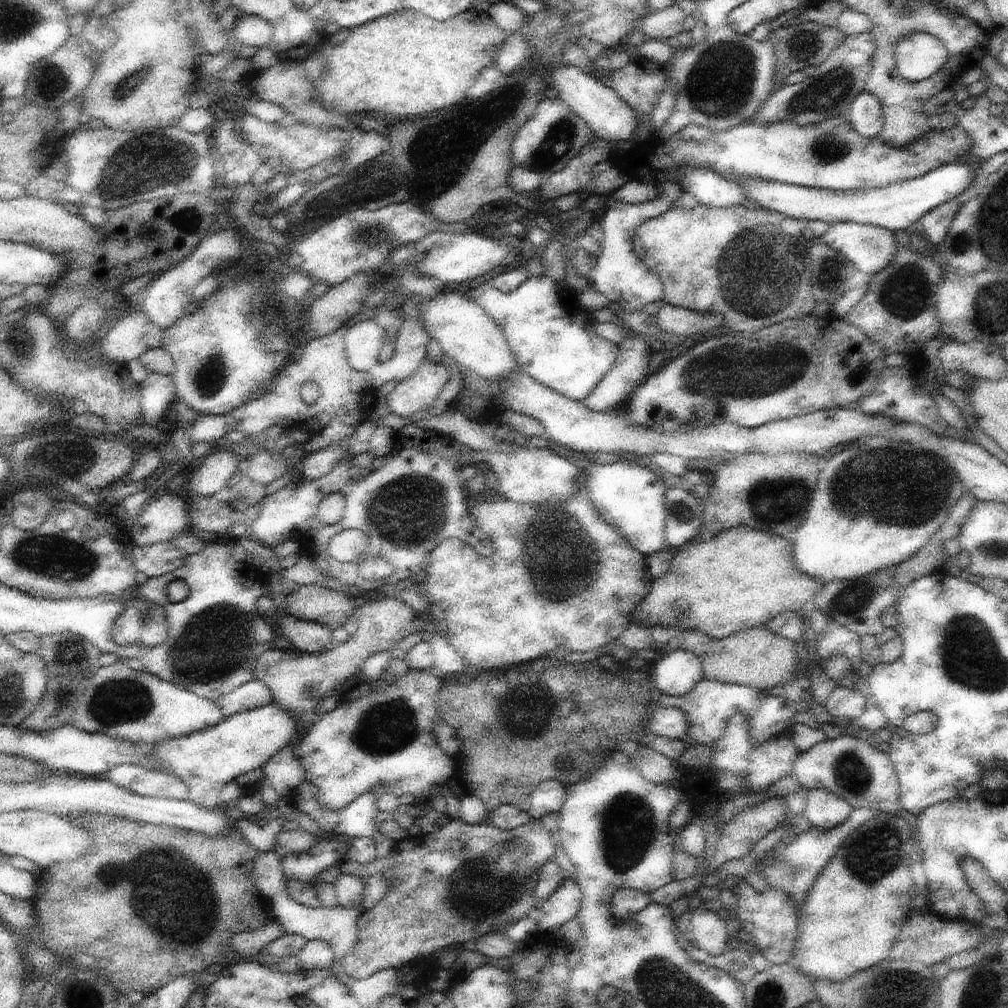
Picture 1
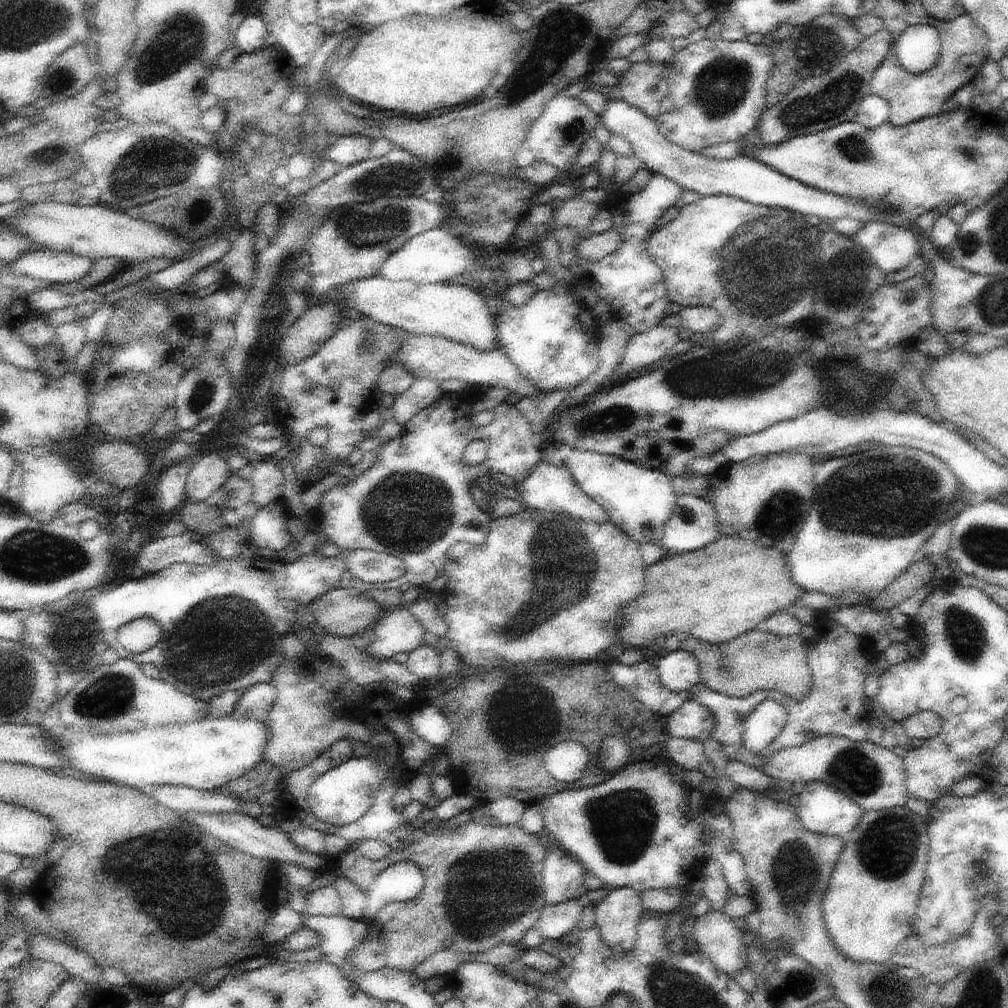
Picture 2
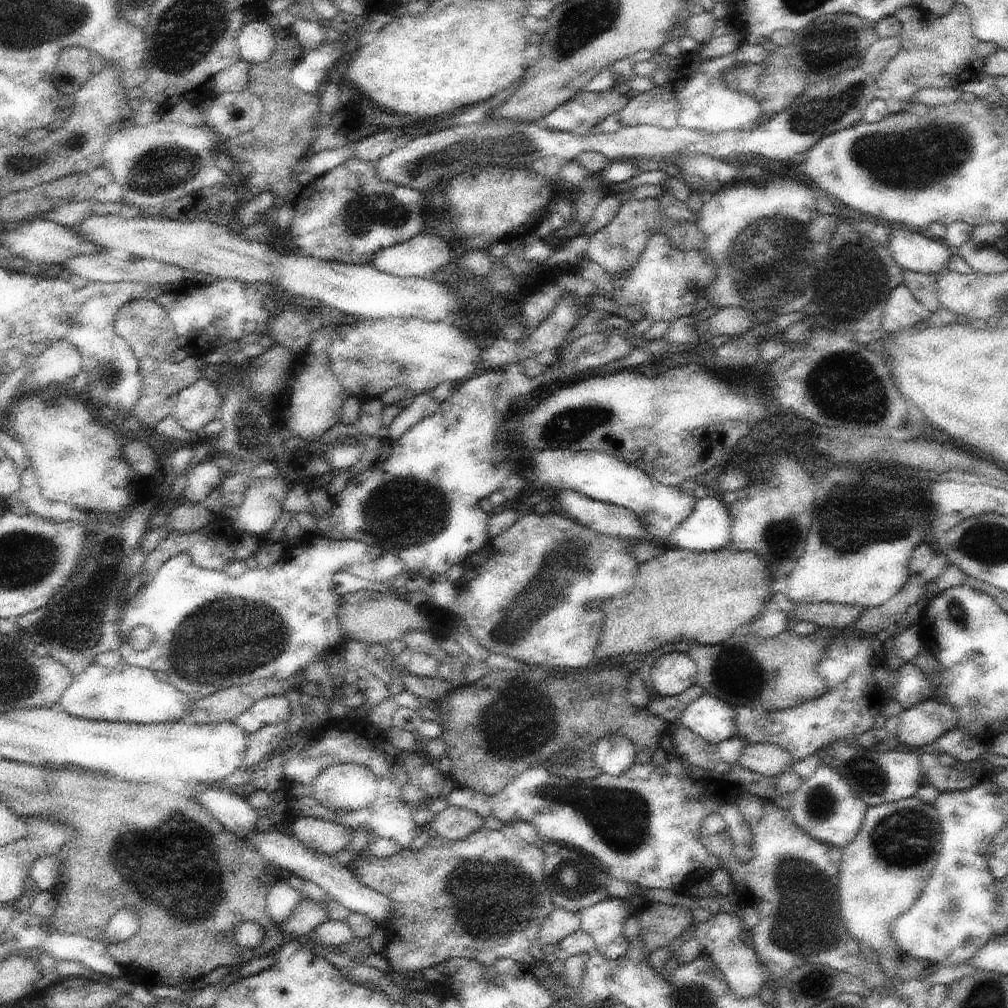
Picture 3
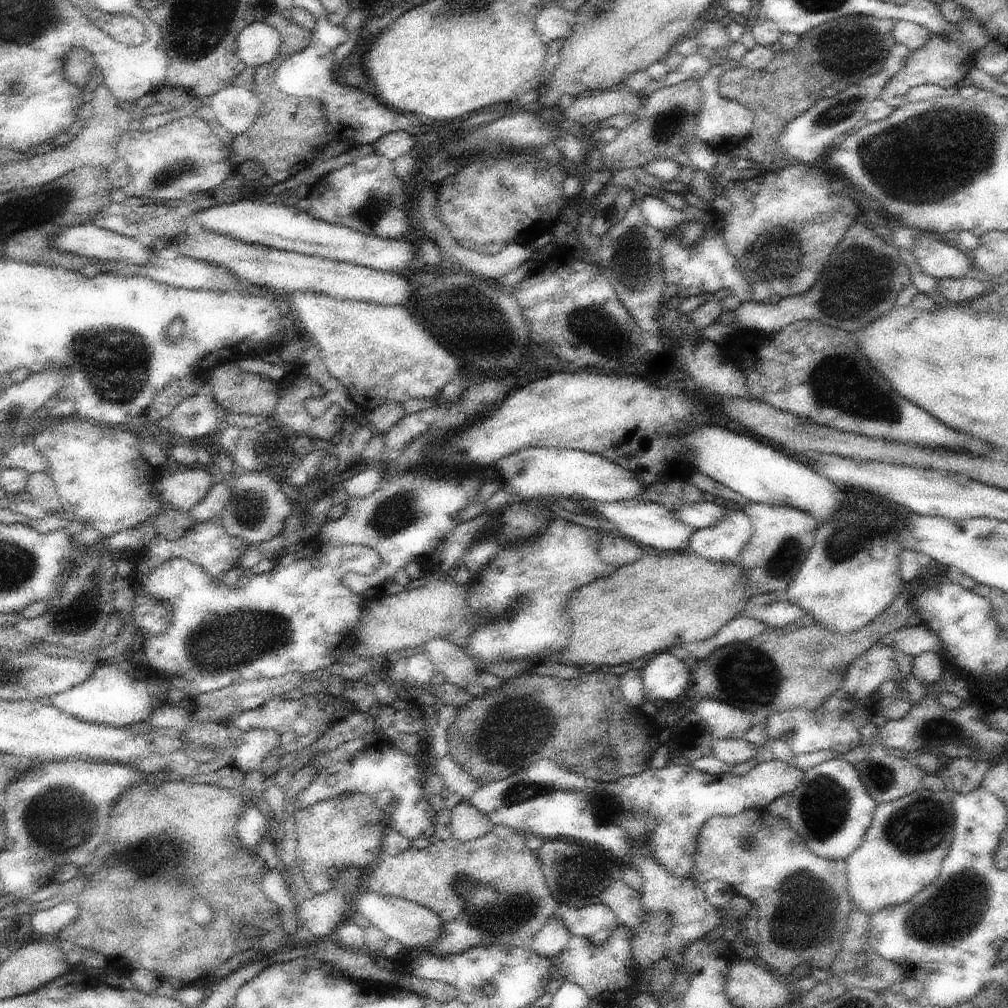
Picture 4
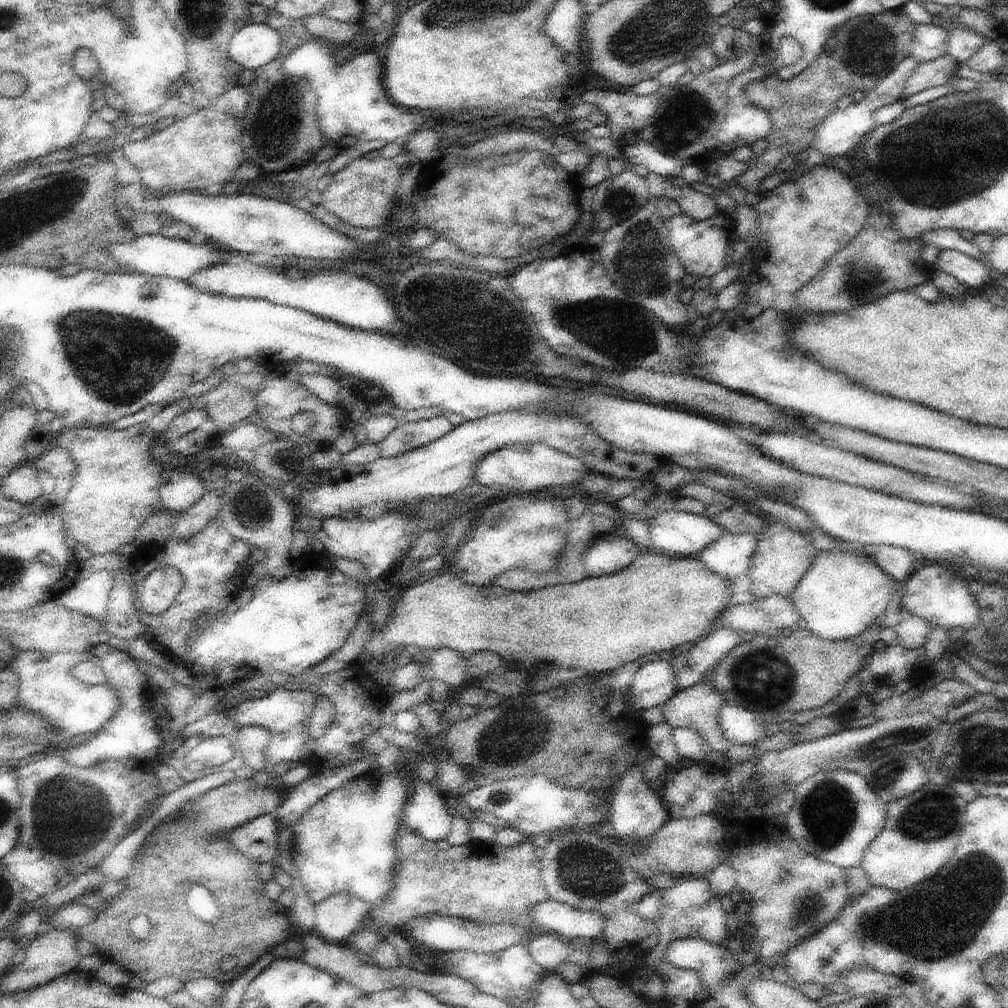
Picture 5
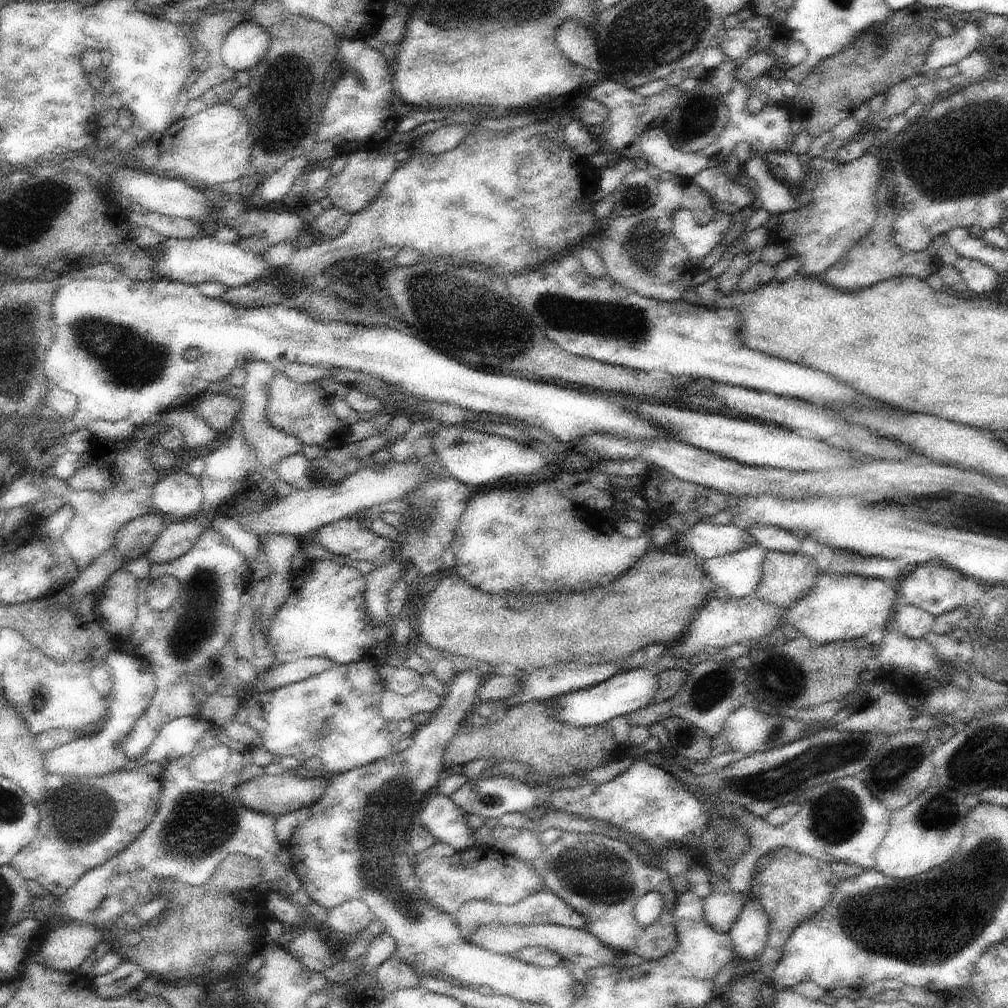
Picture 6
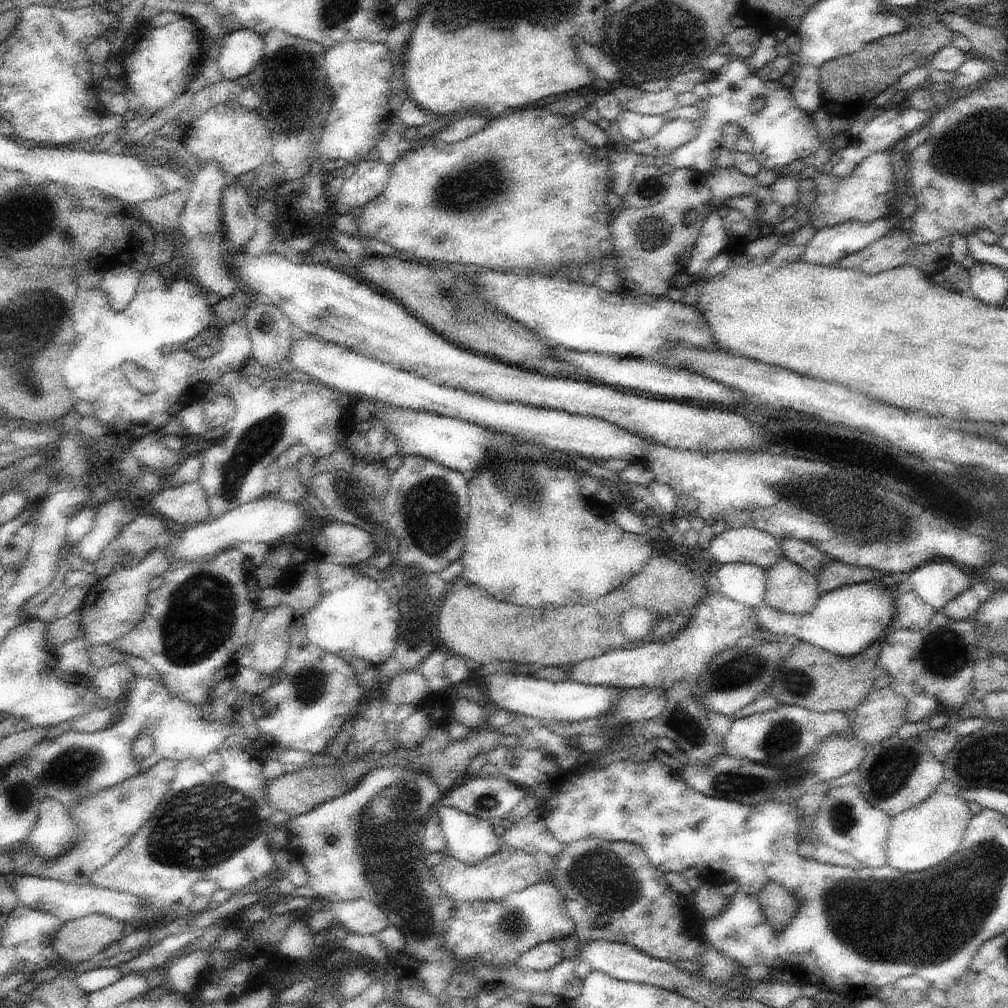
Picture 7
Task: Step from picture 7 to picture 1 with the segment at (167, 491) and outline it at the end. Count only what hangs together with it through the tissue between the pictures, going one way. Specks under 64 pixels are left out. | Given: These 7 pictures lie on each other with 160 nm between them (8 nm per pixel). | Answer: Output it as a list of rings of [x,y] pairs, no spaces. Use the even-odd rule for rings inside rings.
[[[222,449],[220,452],[214,452],[206,458],[202,458],[192,466],[192,476],[190,483],[186,485],[186,495],[198,494],[201,497],[215,496],[220,490],[229,486],[229,481],[239,468],[241,458],[229,449]]]

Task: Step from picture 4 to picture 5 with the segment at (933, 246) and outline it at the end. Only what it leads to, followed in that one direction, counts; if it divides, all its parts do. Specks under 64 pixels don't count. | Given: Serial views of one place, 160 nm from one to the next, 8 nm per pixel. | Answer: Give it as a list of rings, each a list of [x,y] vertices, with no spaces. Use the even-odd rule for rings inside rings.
[[[954,249],[941,250],[935,268],[951,274],[958,283],[969,289],[982,288],[988,282],[994,282],[992,276],[995,274],[986,262]]]

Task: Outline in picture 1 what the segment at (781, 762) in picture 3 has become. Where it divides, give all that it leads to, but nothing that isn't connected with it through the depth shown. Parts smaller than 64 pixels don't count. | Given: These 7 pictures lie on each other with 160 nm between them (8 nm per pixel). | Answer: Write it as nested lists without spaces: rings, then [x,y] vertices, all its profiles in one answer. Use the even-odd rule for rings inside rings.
[[[852,734],[839,735],[834,739],[825,739],[823,742],[812,746],[807,752],[800,753],[792,770],[792,776],[798,778],[802,787],[807,789],[824,788],[840,798],[844,798],[852,809],[872,808],[872,810],[884,810],[894,815],[905,814],[900,799],[900,784],[898,776],[887,753],[881,752],[874,741],[863,742]]]

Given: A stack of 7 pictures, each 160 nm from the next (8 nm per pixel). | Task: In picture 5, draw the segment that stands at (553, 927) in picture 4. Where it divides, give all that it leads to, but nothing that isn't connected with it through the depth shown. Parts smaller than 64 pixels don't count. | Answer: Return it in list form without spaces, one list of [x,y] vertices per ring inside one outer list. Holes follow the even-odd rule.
[[[546,928],[527,947],[533,961],[548,972],[555,971],[562,962],[566,962],[571,953],[570,942]]]

